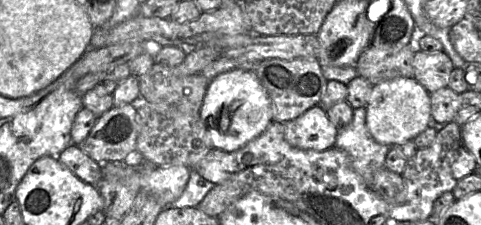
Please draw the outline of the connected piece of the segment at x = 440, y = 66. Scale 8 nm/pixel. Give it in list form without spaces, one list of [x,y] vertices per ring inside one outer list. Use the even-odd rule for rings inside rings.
[[[442,50],[438,52],[415,52],[413,61],[414,79],[430,94],[447,87],[454,65]]]

